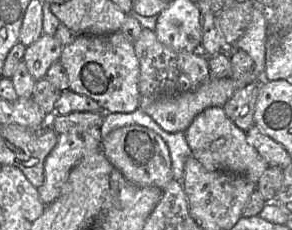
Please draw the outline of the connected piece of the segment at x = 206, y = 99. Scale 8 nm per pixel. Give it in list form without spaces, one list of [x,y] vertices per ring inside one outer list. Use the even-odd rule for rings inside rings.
[[[254,63],[253,69],[250,70],[247,74],[243,75],[241,78],[233,78],[233,77],[226,77],[226,78],[215,78],[211,77],[211,79],[198,88],[195,91],[184,92],[176,95],[170,95],[158,98],[156,100],[141,100],[140,108],[143,112],[148,114],[155,122],[159,124],[159,126],[169,132],[169,133],[177,133],[177,132],[186,132],[186,130],[190,127],[193,123],[195,118],[201,114],[204,110],[210,107],[224,107],[224,105],[228,102],[228,100],[240,89],[244,88],[248,84],[256,81],[256,74],[254,70]]]

